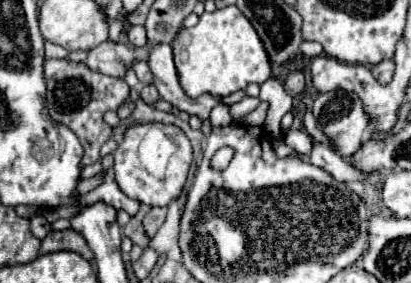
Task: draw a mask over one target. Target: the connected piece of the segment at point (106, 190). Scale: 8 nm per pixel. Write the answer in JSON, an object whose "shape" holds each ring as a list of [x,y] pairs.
{"shape":[[[112,169],[107,171],[103,181],[104,183],[102,183],[100,187],[96,187],[96,189],[90,191],[90,193],[86,193],[86,195],[78,201],[78,207],[80,207],[80,205],[88,205],[88,203],[96,203],[96,201],[102,199],[102,201],[110,203],[110,205],[116,207],[116,209],[124,209],[124,211],[130,213],[130,215],[136,215],[136,213],[138,213],[140,203],[138,203],[136,199],[130,199],[130,197],[118,187]]]}

